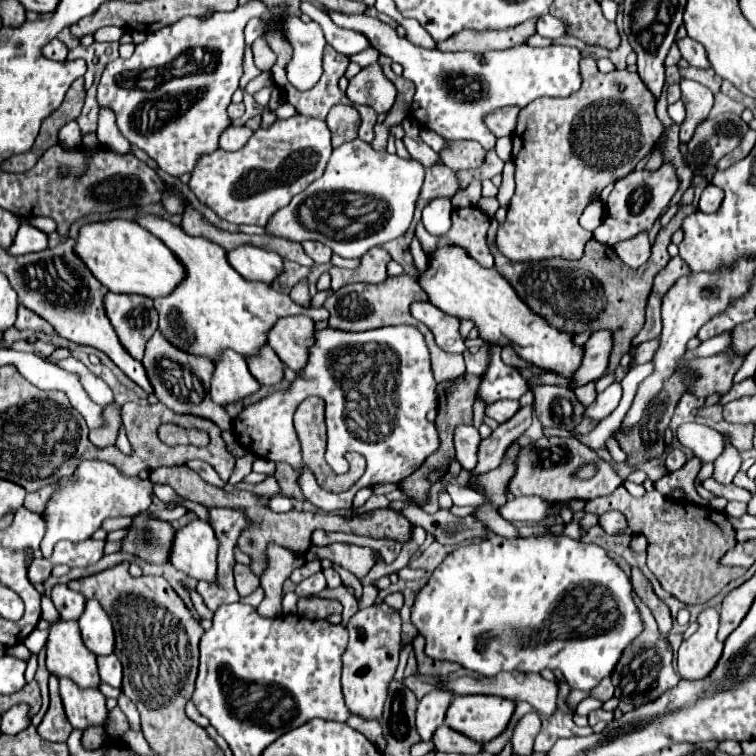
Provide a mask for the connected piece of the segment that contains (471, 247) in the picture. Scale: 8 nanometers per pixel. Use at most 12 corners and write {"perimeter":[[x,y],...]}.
{"perimeter":[[476,206],[452,210],[452,228],[432,236],[418,222],[426,254],[462,246],[478,264],[492,268],[486,246],[490,220]]}

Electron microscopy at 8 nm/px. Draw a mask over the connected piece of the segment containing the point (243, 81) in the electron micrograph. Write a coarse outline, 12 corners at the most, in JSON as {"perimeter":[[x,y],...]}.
{"perimeter":[[252,48],[244,50],[244,74],[240,88],[244,88],[252,78],[260,74],[252,60]]}

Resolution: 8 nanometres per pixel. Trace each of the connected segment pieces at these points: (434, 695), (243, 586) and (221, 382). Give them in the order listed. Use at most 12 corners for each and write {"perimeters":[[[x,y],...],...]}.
{"perimeters":[[[434,690],[418,702],[416,728],[424,742],[444,724],[454,694]],[[244,564],[234,566],[236,590],[248,596],[260,586],[260,578]],[[236,352],[216,360],[210,396],[216,404],[240,400],[260,384]]]}

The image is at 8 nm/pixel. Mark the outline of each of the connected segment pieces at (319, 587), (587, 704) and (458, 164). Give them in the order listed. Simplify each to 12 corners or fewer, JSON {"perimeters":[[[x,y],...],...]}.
{"perimeters":[[[322,572],[302,580],[296,594],[306,598],[326,588]],[[593,697],[584,699],[577,707],[576,714],[588,716],[602,708],[603,702]],[[472,140],[448,142],[440,156],[460,172],[480,168],[486,150]]]}

